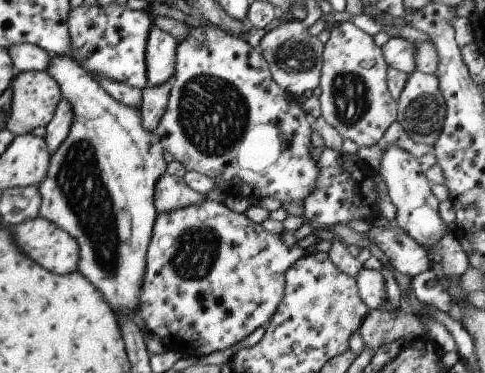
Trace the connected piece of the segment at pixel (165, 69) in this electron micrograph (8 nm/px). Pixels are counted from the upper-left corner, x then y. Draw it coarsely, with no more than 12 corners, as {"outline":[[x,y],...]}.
{"outline":[[157,26],[147,39],[148,87],[174,76],[178,41]]}

